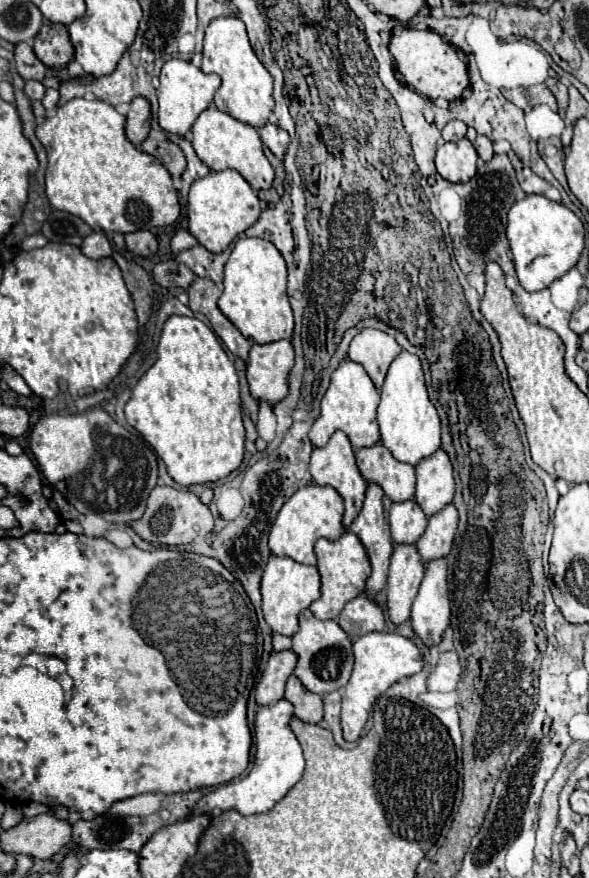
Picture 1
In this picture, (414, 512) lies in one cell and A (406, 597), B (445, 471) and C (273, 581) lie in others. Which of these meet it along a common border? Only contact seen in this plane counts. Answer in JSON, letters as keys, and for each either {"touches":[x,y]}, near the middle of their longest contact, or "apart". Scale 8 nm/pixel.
{"A":{"touches":[404,542]},"B":{"touches":[420,507]},"C":"apart"}

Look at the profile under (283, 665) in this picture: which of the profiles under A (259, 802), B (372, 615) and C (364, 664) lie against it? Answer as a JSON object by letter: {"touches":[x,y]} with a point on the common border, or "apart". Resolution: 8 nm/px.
{"A":{"touches":[272,703]},"B":"apart","C":"apart"}

